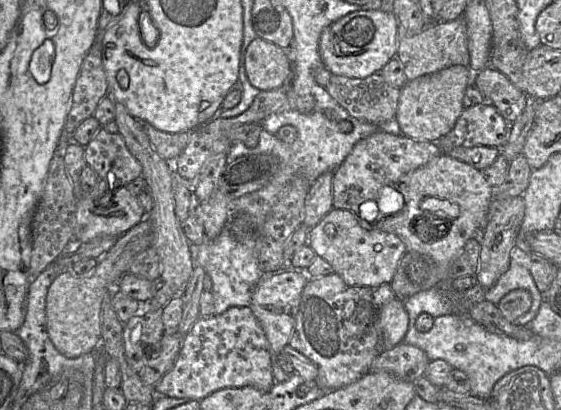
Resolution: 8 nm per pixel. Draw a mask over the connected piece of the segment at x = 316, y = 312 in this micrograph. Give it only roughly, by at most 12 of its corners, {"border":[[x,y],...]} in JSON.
{"border":[[309,278],[288,345],[324,393],[369,373],[389,284]]}

